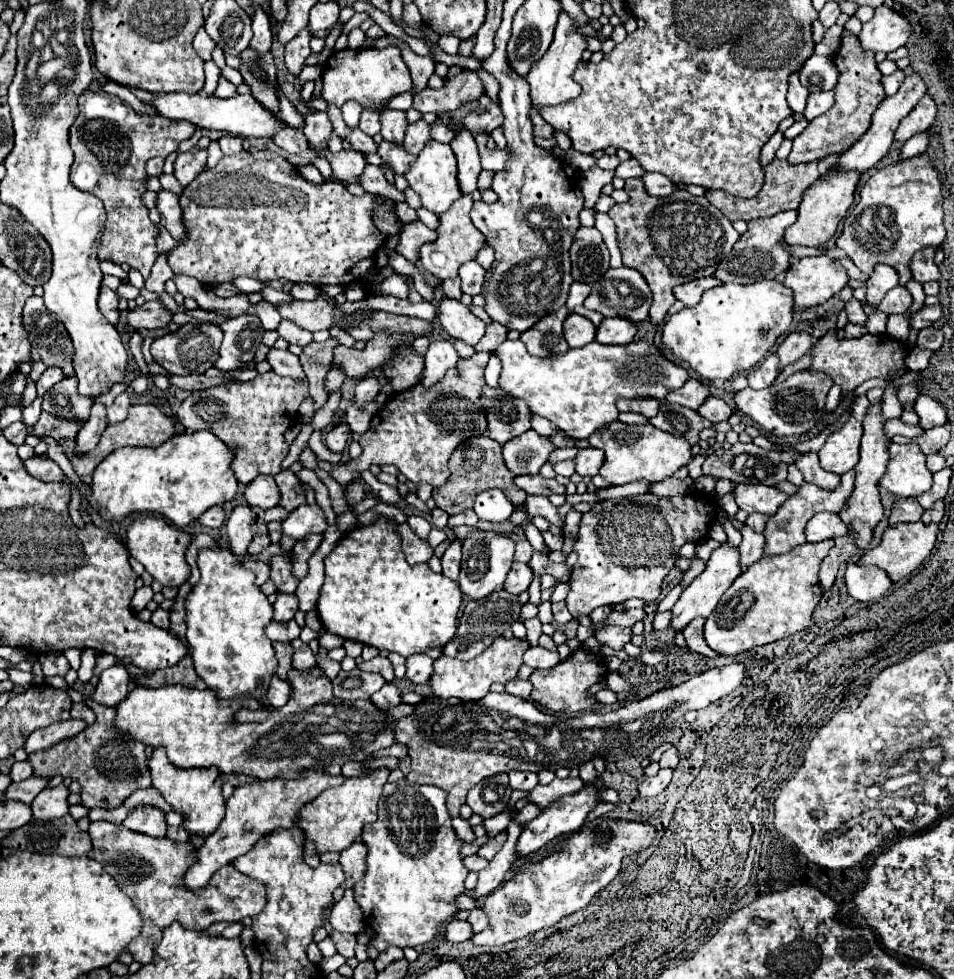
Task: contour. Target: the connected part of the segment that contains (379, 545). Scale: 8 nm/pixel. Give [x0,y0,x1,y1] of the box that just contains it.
[317,515,463,657]

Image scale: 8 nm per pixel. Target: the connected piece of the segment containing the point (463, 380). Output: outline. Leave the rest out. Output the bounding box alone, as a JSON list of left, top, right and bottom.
[318,353,489,487]

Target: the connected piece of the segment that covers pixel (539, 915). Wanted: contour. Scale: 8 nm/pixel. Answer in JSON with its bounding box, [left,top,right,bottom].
[471,817,657,945]

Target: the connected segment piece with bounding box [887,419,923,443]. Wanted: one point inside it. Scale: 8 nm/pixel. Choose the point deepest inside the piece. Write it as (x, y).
(895, 427)

